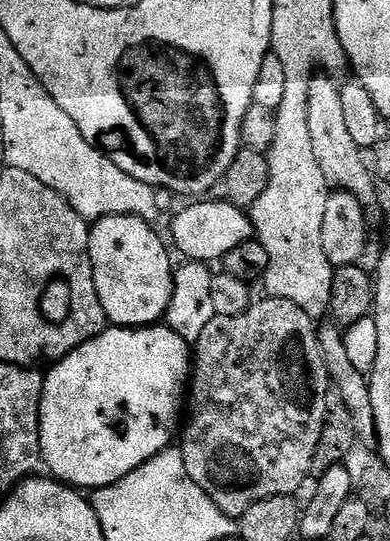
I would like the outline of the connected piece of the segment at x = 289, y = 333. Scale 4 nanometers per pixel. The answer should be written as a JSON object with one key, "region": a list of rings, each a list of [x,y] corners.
{"region":[[[264,298],[264,301],[253,303],[242,314],[237,316],[215,315],[202,336],[194,343],[194,363],[190,377],[190,404],[192,400],[192,413],[187,413],[188,429],[184,432],[184,444],[182,451],[186,470],[202,490],[222,510],[225,517],[239,518],[246,514],[246,510],[256,502],[275,496],[295,497],[299,488],[303,486],[304,479],[312,476],[311,463],[314,462],[313,451],[316,446],[317,433],[320,433],[321,413],[324,413],[324,395],[330,389],[328,371],[324,368],[324,355],[320,349],[320,337],[318,324],[313,317],[306,314],[294,302]]]}

